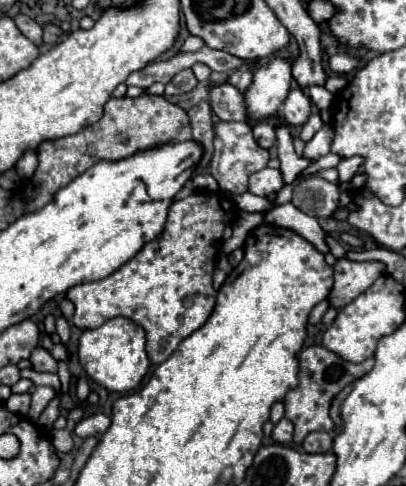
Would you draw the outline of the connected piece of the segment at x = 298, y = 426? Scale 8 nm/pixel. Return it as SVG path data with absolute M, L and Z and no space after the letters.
M311 345L305 347L299 355L299 387L291 389L285 399L285 417L295 425L295 435L293 441L297 445L301 445L301 441L305 439L307 433L311 431L331 431L333 429L333 421L329 417L329 407L333 397L345 387L345 381L351 381L353 375L365 375L367 373L367 365L359 365L359 373L353 373L355 367L351 363L345 363L339 355L335 355L333 351L325 349L323 345Z

